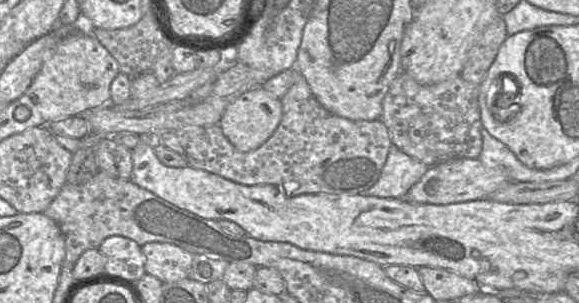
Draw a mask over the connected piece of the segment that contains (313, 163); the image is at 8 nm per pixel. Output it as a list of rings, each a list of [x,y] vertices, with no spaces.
[[[298,74],[295,83],[290,87],[287,93],[281,99],[283,106],[283,115],[275,132],[257,149],[250,152],[238,151],[224,136],[221,128],[218,124],[205,125],[201,127],[184,127],[182,129],[175,129],[169,131],[163,131],[158,135],[158,143],[169,149],[177,152],[188,163],[188,165],[195,169],[205,170],[214,174],[217,174],[225,179],[242,185],[266,185],[271,184],[278,187],[281,193],[286,196],[294,197],[301,194],[328,194],[328,195],[341,195],[341,194],[361,194],[373,186],[380,177],[381,171],[385,165],[389,148],[392,144],[391,135],[381,120],[350,120],[339,117],[328,110],[326,110],[313,95],[307,81],[302,74]]]

